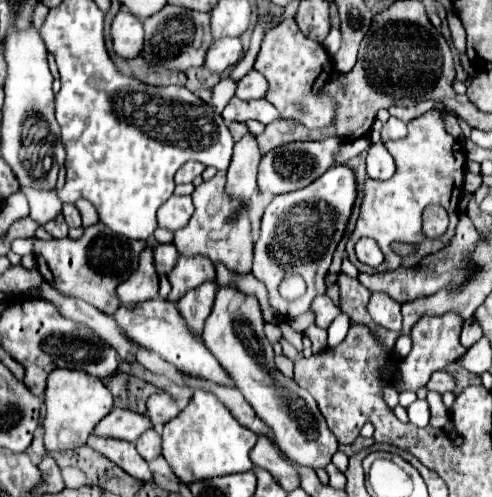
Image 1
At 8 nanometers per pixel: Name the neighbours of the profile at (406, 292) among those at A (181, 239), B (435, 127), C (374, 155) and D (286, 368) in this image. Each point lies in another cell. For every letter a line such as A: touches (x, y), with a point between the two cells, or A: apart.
A: apart
B: touches (428, 255)
C: apart
D: apart

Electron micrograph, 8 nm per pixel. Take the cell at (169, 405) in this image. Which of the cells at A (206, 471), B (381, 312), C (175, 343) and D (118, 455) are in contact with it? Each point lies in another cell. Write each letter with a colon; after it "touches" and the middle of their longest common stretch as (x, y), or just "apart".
A: touches (171, 419)
B: apart
C: apart
D: apart

